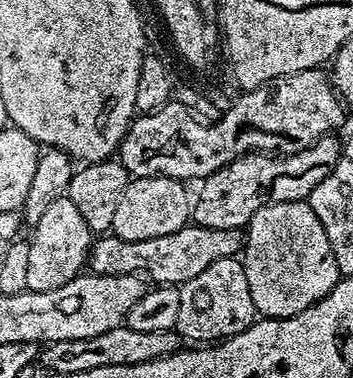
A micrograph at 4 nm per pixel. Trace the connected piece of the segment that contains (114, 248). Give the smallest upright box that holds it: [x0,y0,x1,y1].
[88,223,244,287]

